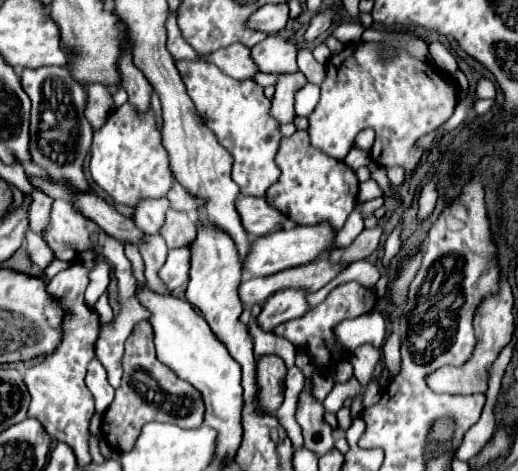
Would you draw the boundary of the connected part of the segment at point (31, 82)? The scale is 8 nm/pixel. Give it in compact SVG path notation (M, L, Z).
M66 67L24 69L20 79L32 101L30 153L34 163L44 167L52 179L68 179L74 189L90 191L82 173L82 163L92 143L92 127L84 117L86 89L70 77Z

